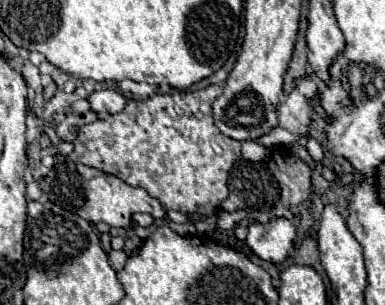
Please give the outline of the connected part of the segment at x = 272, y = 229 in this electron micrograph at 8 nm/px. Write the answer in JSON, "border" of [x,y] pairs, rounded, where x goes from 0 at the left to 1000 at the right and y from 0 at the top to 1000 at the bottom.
{"border":[[[751,718],[652,731],[636,797],[673,849],[699,862],[730,862],[766,797],[766,744]]]}

